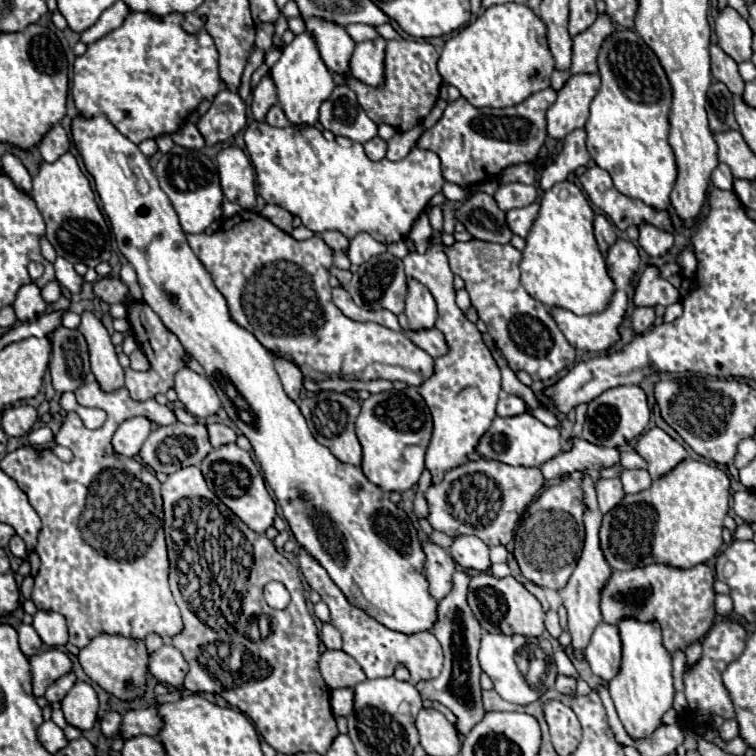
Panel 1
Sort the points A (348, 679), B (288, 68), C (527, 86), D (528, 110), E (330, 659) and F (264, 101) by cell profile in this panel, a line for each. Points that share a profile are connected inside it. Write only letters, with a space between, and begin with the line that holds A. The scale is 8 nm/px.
A E
B
C
D
F

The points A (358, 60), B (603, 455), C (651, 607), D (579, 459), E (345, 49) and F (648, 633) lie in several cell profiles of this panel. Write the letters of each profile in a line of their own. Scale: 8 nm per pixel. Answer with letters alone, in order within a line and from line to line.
A
B D
C
E
F

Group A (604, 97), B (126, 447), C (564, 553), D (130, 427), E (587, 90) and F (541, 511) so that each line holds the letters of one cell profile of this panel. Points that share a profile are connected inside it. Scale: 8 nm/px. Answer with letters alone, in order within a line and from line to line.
A
B D
C F
E

